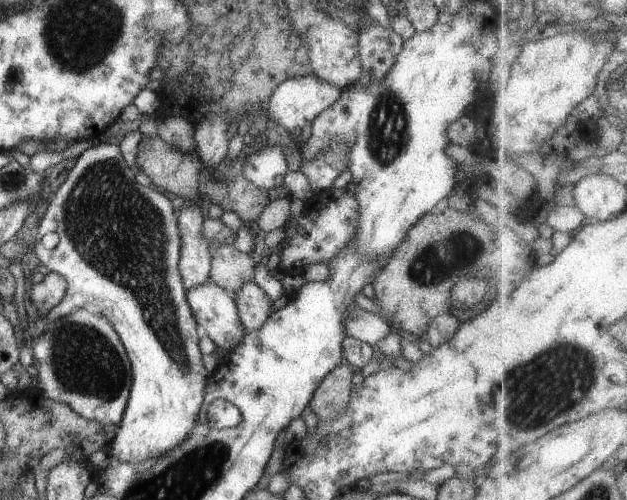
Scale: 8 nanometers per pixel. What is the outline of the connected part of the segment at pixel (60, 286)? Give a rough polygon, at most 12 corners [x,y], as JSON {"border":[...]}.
{"border":[[48,273],[28,292],[40,314],[49,312],[64,299],[66,279]]}

